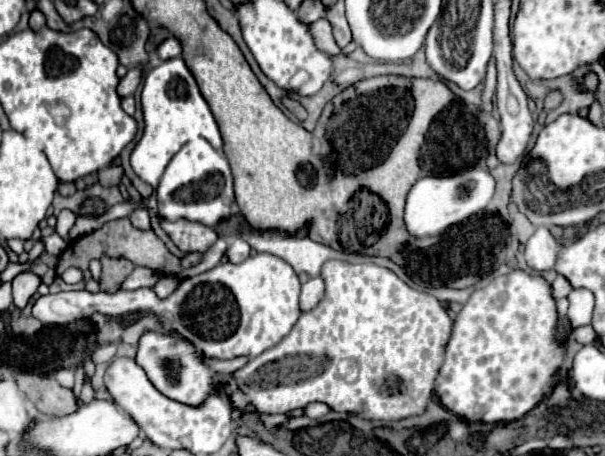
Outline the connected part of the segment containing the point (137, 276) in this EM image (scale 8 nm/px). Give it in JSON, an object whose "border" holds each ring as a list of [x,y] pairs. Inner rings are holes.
{"border":[[[134,267],[134,271],[126,277],[122,283],[122,289],[142,289],[142,287],[154,287],[158,281],[158,273],[148,267]]]}

